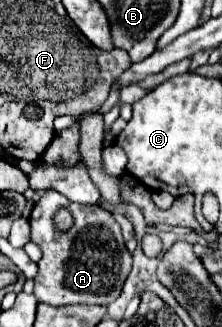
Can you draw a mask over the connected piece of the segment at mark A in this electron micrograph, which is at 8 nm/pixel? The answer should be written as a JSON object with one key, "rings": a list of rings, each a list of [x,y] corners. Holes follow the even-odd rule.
{"rings":[[[48,190],[44,192],[44,198],[40,198],[34,204],[34,210],[30,214],[30,228],[30,240],[38,244],[42,250],[42,258],[38,262],[38,274],[34,278],[36,280],[34,294],[38,302],[50,306],[66,306],[66,304],[106,306],[120,296],[122,284],[132,268],[132,258],[122,240],[120,224],[114,220],[112,212],[104,210],[102,206],[68,202],[68,198],[62,196],[60,192]],[[60,208],[70,210],[74,218],[72,228],[66,232],[60,232],[50,226],[50,214],[54,214]]]}

